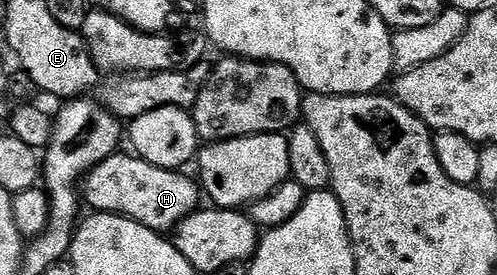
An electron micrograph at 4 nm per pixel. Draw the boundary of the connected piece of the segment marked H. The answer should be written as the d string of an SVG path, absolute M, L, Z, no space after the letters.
M136 154L121 155L109 156L84 177L83 200L90 204L93 212L114 212L165 234L176 229L183 218L198 211L203 193L194 177L192 180L184 176L186 173L181 170L151 166Z

